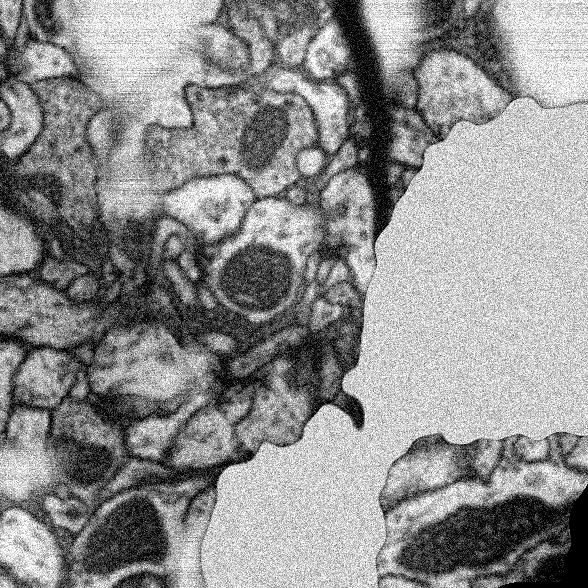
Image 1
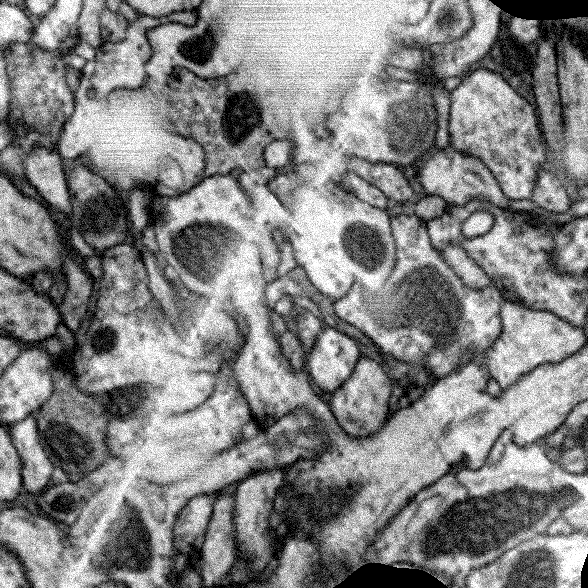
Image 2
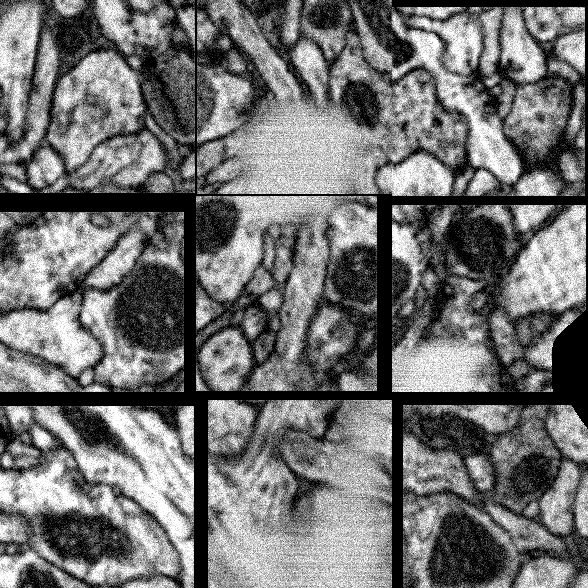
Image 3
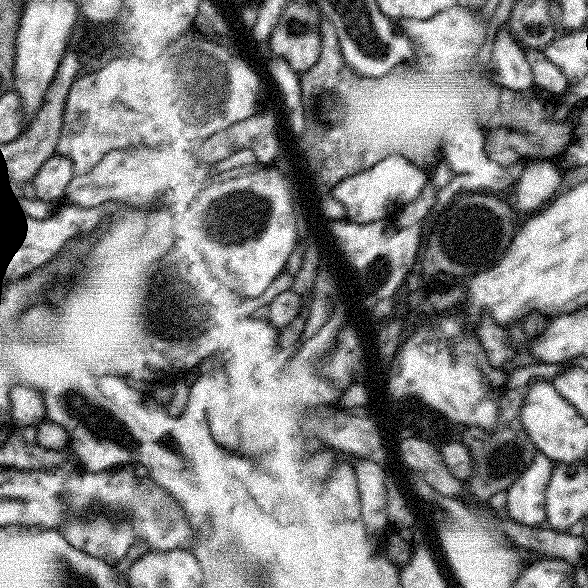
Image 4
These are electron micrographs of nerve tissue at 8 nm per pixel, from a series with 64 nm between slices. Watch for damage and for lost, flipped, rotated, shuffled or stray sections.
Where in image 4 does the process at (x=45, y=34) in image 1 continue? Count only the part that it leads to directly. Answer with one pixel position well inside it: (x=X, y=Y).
(x=574, y=10)

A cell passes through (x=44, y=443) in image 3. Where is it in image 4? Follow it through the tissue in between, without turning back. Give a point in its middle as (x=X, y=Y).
(x=52, y=437)

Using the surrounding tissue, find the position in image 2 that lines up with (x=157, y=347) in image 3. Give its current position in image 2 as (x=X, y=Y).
(x=403, y=330)

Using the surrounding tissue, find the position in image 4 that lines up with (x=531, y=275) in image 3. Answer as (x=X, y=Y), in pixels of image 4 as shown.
(x=523, y=266)

